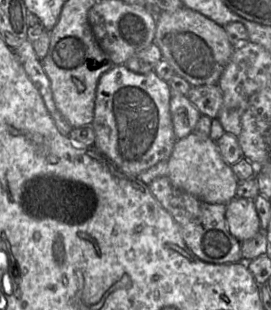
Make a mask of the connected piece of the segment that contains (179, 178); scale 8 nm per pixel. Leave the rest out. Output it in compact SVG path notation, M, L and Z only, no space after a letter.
M195 133L177 140L168 158L168 178L171 184L188 194L210 204L227 205L236 197L238 179L232 166L227 164L218 150L217 142Z

